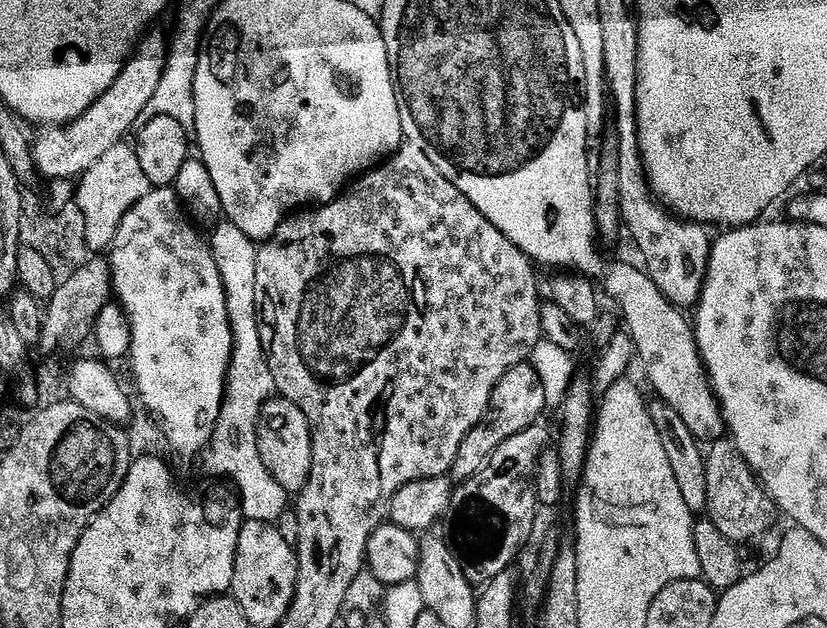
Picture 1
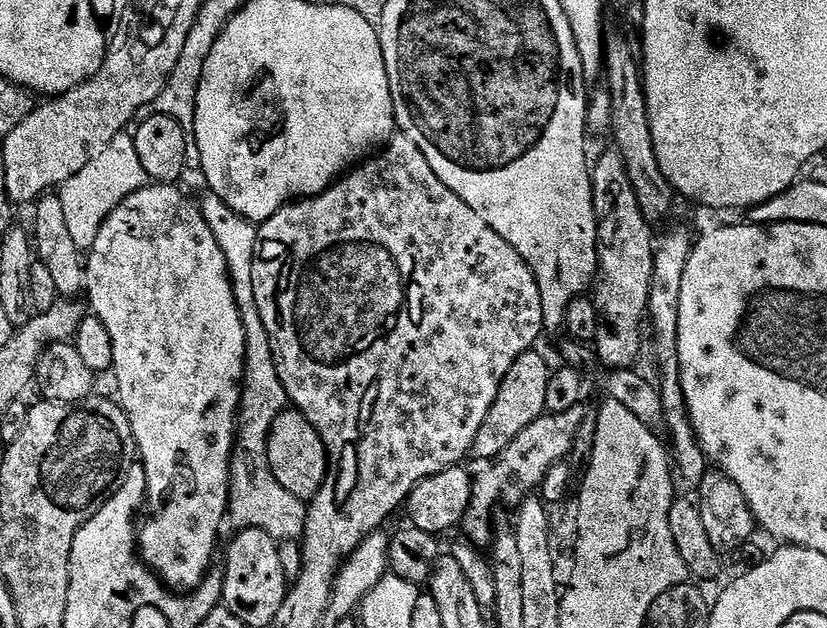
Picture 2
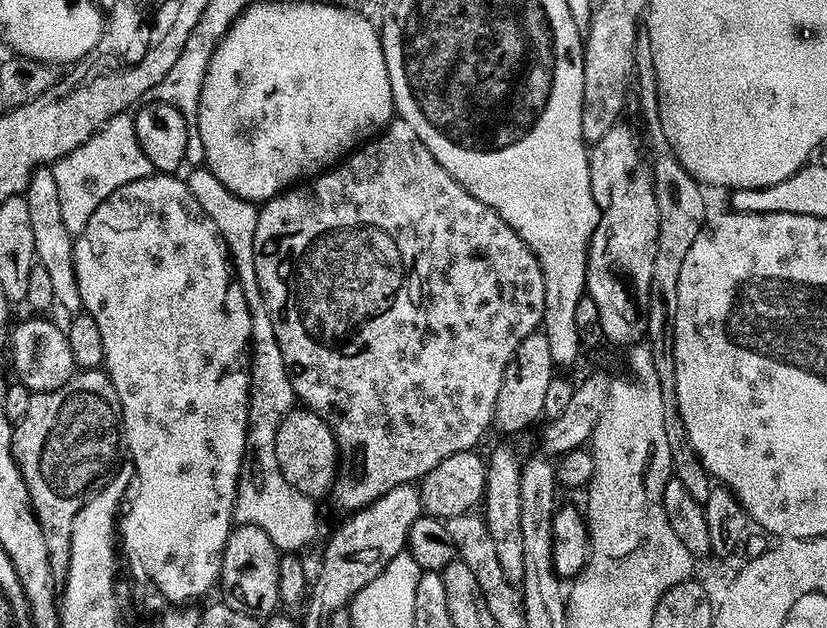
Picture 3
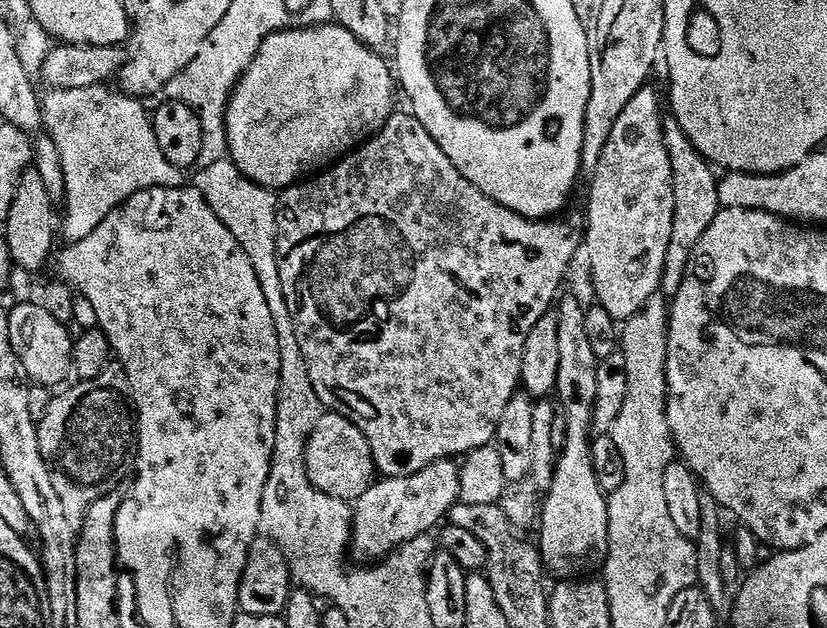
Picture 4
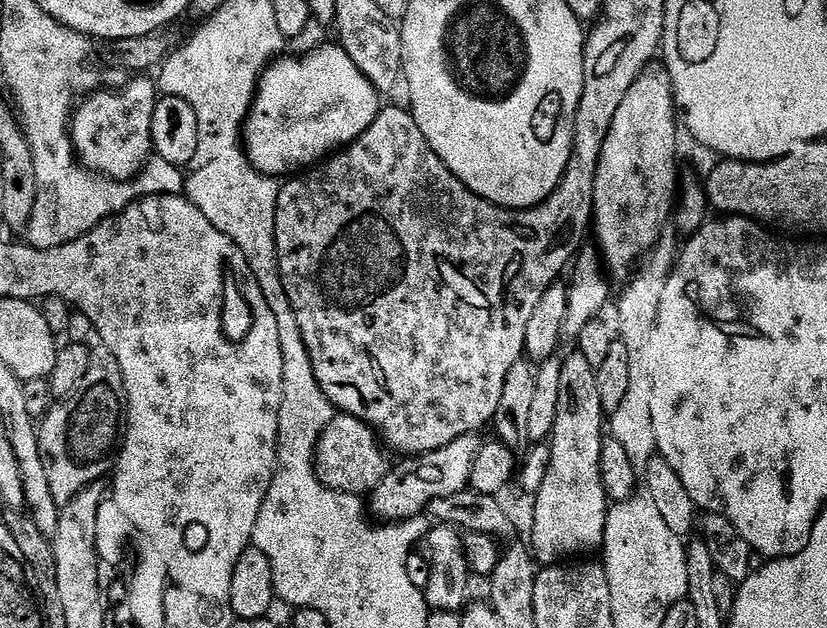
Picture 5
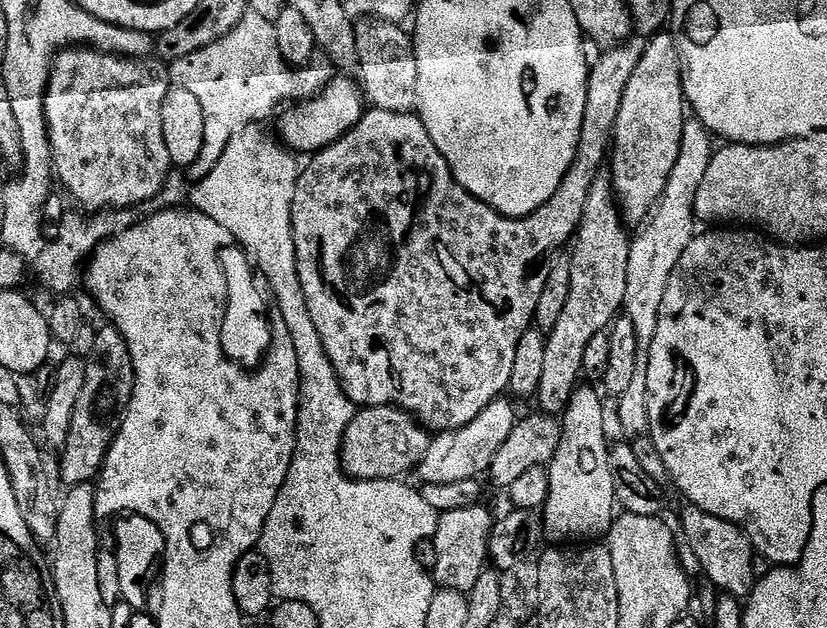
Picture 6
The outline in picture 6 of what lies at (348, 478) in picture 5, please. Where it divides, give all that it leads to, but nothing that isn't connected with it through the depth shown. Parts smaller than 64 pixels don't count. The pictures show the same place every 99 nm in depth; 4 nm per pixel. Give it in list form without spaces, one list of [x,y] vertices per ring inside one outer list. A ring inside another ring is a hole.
[[[374,406],[360,408],[358,415],[350,422],[344,435],[344,445],[340,451],[340,461],[344,463],[344,470],[353,480],[394,480],[407,477],[407,472],[415,473],[426,458],[430,450],[433,437],[429,429],[419,423],[410,412],[403,412],[400,408],[391,406]]]

